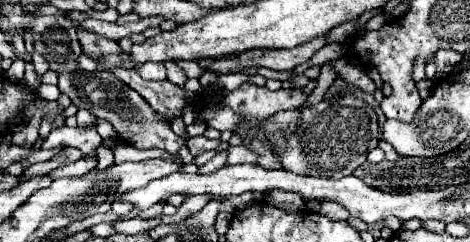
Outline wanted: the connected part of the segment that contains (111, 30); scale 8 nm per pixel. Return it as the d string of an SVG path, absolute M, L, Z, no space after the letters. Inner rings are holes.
M149 16L149 18L139 18L137 22L127 22L127 24L117 24L117 22L105 22L105 20L93 20L93 18L87 18L87 20L73 20L75 26L83 28L83 30L89 30L89 32L95 32L103 38L109 38L109 40L121 40L121 38L129 38L131 34L141 34L145 32L147 28L155 28L163 22L165 18L163 16Z

